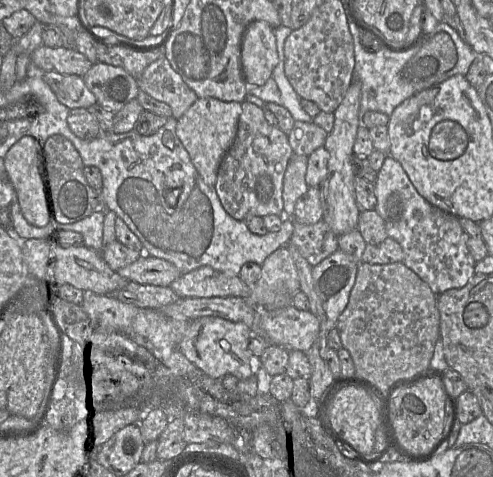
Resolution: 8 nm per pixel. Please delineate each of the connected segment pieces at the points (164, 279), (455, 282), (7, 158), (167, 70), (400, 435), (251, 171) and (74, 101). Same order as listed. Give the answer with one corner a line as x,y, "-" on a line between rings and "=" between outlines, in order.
142,255
139,260
117,270
117,272
130,282
155,286
169,286
183,274
176,266
170,262
149,255
=
387,155
384,163
378,172
377,179
375,182
375,193
376,193
376,198
377,198
377,205
376,205
376,211
378,214
382,217
385,223
385,228
388,237
393,238
396,240
400,246
403,249
404,252
404,260
403,263
410,268
412,271
414,271
424,282
428,284
428,286
431,288
431,290
436,294
439,295
449,289
454,289
454,288
461,288
464,285
467,284
469,279
475,274
475,261
469,251
469,248
466,244
466,235
465,232
463,231
460,223
459,223
459,218
465,218
465,217
456,217
452,214
449,214
432,204
430,204
428,201
426,201
416,190
414,185
412,184
411,180
409,179
407,173
403,169
402,165
395,160
393,157
390,155
=
23,136
8,149
2,159
6,178
15,191
23,217
33,226
44,226
47,222
48,209
42,177
42,146
35,138
=
166,56
146,67
138,79
138,86
154,99
168,104
175,119
181,118
198,99
195,92
174,71
=
436,377
420,381
412,387
400,388
390,401
390,418
398,444
416,456
428,454
444,434
447,400
=
244,101
236,137
223,157
214,189
225,211
234,219
246,221
253,216
284,216
283,182
288,162
294,154
288,135
271,126
261,107
=
46,71
43,80
55,94
58,101
69,109
88,109
88,107
97,103
96,97
88,89
81,76

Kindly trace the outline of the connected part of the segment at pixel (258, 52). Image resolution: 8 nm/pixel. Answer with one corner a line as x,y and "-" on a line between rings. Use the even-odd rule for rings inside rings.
253,21
242,37
241,67
246,84
264,85
278,62
274,28
265,21

